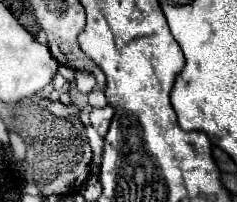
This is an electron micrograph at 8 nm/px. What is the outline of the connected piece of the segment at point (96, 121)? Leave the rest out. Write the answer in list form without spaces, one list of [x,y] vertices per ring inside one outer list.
[[[108,104],[108,106],[104,106],[104,108],[94,108],[92,112],[90,112],[90,124],[96,128],[96,132],[104,138],[106,136],[106,132],[108,132],[108,126],[110,126],[110,120],[112,120],[112,116],[114,116],[114,108]]]

